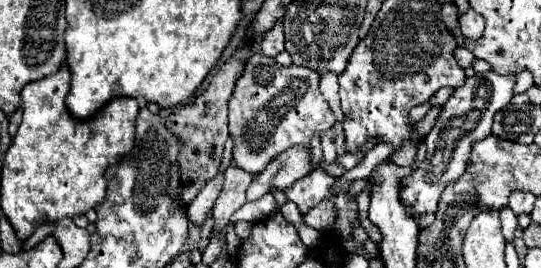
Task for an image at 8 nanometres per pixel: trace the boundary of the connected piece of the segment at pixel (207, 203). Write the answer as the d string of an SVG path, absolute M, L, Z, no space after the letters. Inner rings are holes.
M223 172L215 174L207 184L205 188L195 196L195 200L187 206L187 214L189 214L189 222L195 224L197 228L201 228L205 224L205 220L211 216L213 204L223 188Z

